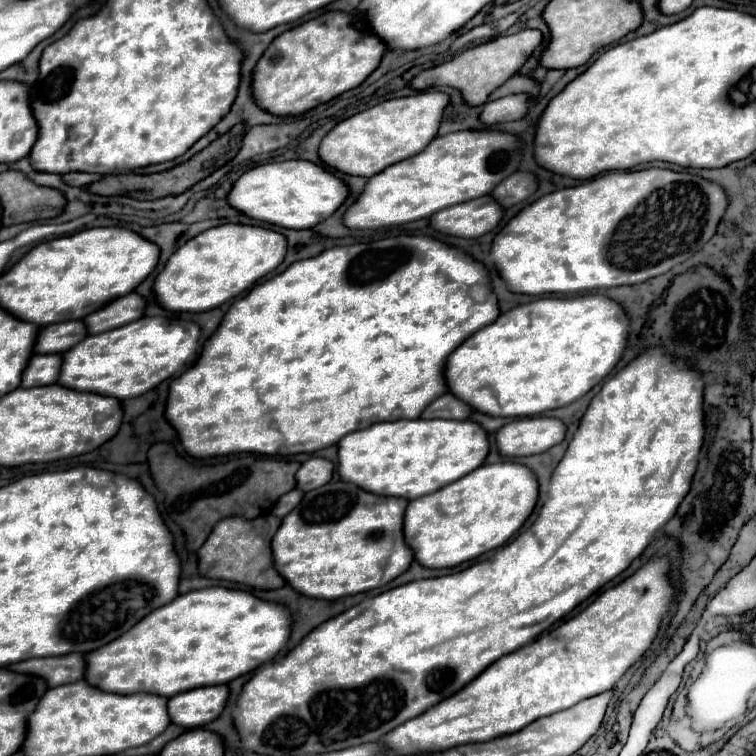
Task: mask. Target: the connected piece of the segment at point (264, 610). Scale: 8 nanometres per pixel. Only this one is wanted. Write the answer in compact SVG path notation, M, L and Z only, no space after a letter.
M209 587L189 591L159 607L159 611L151 611L147 619L135 623L135 627L131 627L127 635L119 635L115 643L107 643L107 647L85 655L87 673L83 673L83 679L87 679L91 687L97 687L105 693L153 693L159 697L173 697L195 687L229 683L249 671L255 671L259 665L263 665L267 659L273 659L285 647L289 633L291 617L283 605L257 599L255 595L239 589Z

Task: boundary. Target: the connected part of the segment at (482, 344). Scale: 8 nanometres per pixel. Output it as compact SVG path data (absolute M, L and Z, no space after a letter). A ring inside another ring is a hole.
M603 295L547 297L509 309L447 359L449 393L491 417L533 417L565 407L601 383L627 347L629 317Z

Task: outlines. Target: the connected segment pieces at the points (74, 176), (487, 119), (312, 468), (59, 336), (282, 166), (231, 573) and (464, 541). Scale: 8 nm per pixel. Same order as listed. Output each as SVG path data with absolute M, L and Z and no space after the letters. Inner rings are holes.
M67 173L63 175L63 181L71 187L85 187L91 185L93 181L99 181L103 175L95 175L95 173Z
M509 95L501 97L497 101L485 103L479 121L487 127L495 123L507 123L507 121L517 121L523 119L527 113L527 95Z
M313 457L309 461L305 461L301 465L301 469L297 471L297 489L301 491L313 491L315 487L321 487L323 483L327 483L331 479L333 473L333 463L321 457Z
M63 321L39 329L39 339L35 339L35 353L65 353L81 339L87 337L83 321Z
M281 161L257 165L243 173L227 195L229 207L243 215L285 229L311 229L343 205L349 191L341 179L311 161Z
M261 515L253 521L231 517L223 519L215 525L209 539L203 543L203 547L197 551L199 561L199 575L209 579L223 579L233 581L257 589L279 589L285 585L285 579L275 571L273 559L271 559L271 537L279 529L281 519L273 515Z
M509 461L483 465L435 493L411 501L403 517L405 543L423 567L457 567L501 547L521 529L535 503L537 481L527 467Z

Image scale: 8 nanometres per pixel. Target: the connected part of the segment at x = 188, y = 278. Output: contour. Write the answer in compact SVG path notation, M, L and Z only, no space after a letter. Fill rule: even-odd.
M219 225L199 233L181 245L153 281L153 295L159 307L171 313L201 313L223 305L251 289L261 277L273 271L285 257L287 241L281 233L253 225Z

